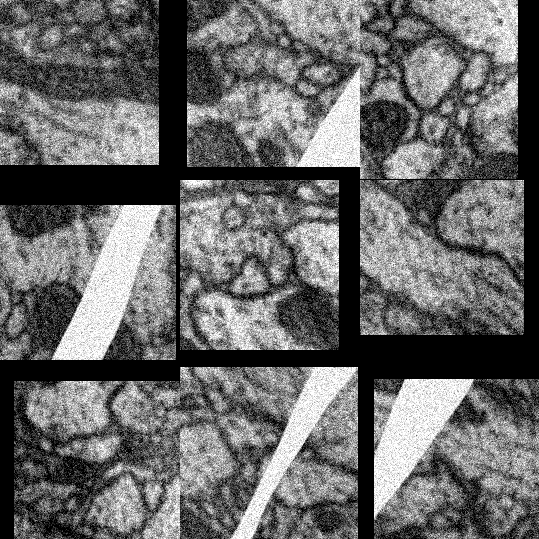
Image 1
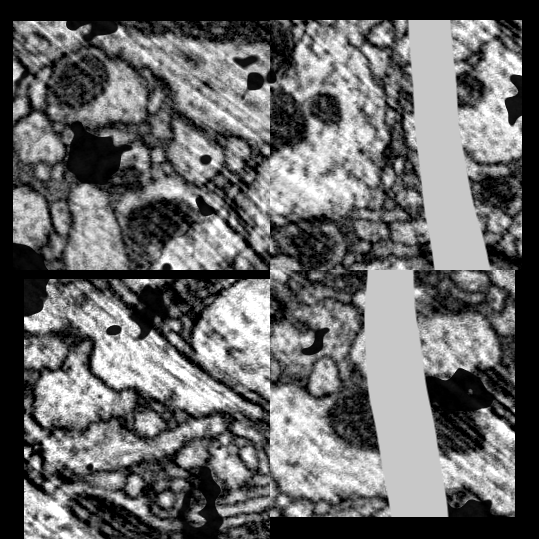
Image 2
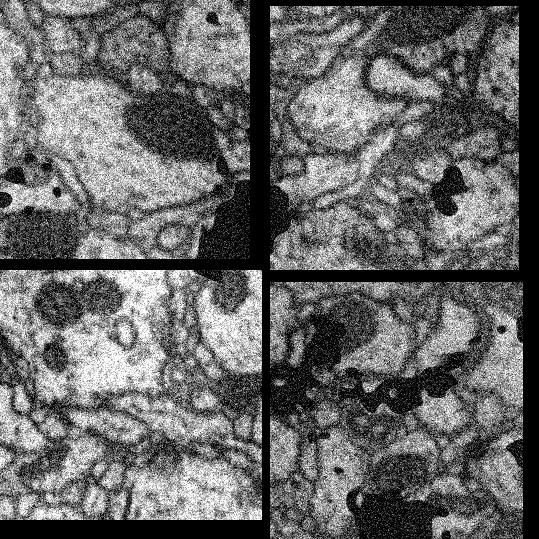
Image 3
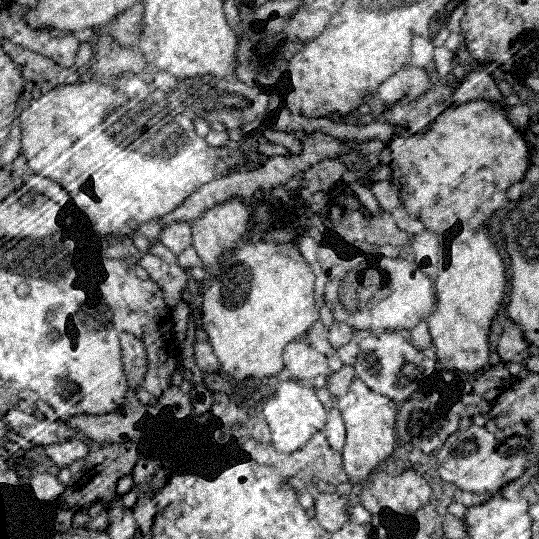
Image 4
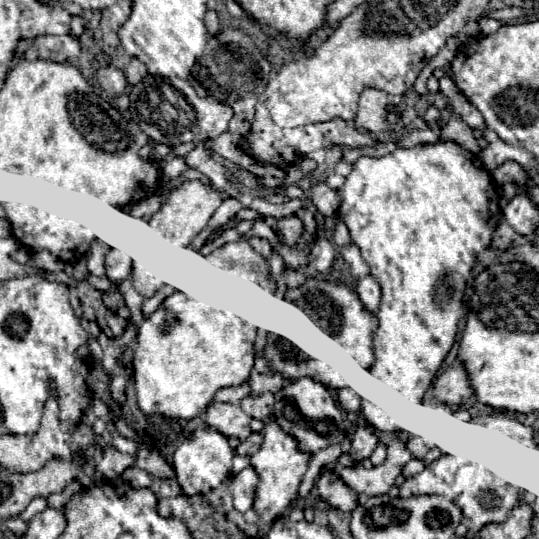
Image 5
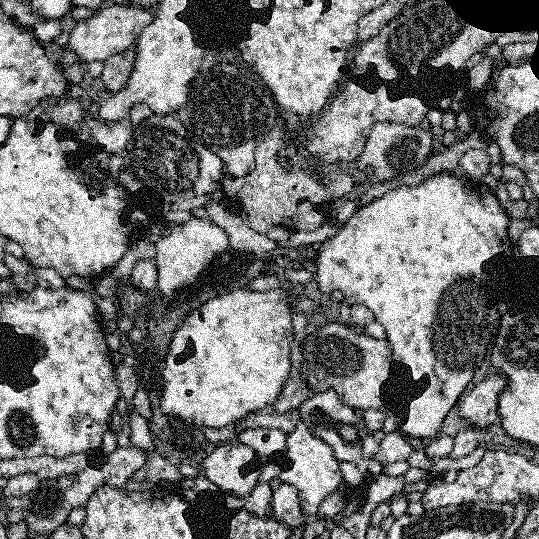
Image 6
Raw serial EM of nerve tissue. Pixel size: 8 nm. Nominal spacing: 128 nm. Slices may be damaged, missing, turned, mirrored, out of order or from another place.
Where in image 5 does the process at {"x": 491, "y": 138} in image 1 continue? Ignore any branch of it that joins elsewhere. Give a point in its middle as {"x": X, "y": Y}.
{"x": 482, "y": 482}

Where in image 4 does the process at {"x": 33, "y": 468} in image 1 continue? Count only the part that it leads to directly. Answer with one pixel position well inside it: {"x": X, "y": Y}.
{"x": 225, "y": 411}

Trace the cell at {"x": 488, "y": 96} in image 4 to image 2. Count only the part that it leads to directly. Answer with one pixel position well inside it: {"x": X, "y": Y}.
{"x": 106, "y": 445}

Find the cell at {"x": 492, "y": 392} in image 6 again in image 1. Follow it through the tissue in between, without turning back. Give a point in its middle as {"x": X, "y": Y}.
{"x": 473, "y": 80}

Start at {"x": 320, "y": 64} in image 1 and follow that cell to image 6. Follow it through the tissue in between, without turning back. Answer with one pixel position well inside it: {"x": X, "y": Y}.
{"x": 144, "y": 276}

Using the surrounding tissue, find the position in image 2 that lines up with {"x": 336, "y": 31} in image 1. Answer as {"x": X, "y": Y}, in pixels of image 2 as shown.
{"x": 366, "y": 493}

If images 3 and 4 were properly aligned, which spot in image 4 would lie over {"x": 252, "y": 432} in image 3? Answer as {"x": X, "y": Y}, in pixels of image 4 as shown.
{"x": 270, "y": 437}

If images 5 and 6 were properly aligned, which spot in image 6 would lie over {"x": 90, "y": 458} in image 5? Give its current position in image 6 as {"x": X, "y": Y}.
{"x": 123, "y": 474}

